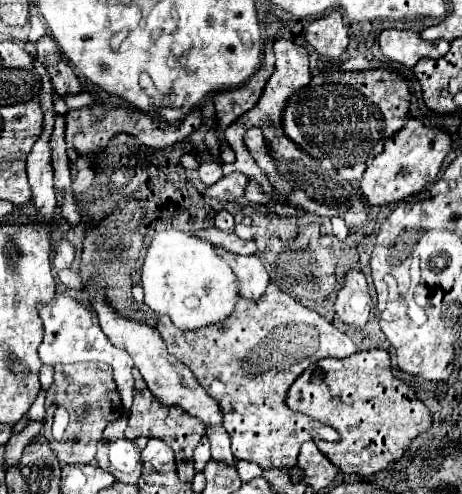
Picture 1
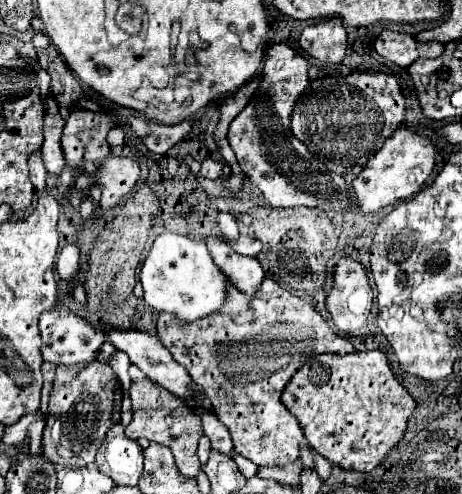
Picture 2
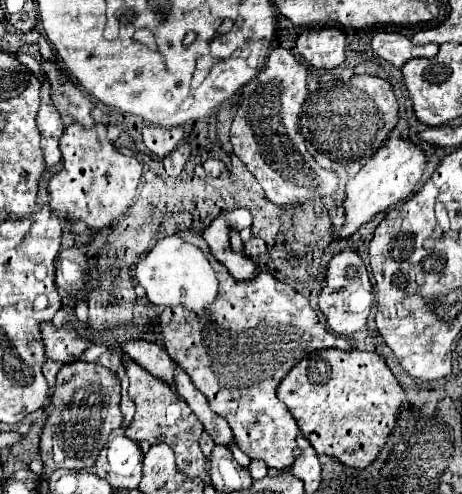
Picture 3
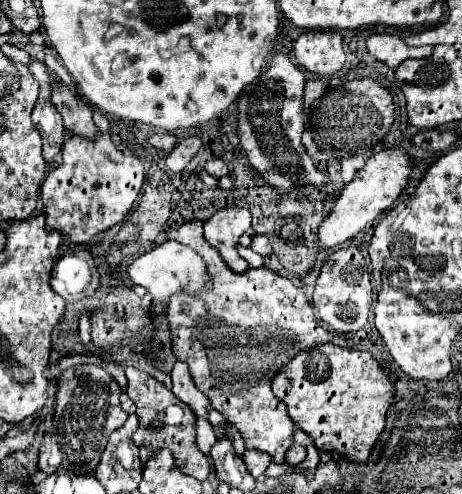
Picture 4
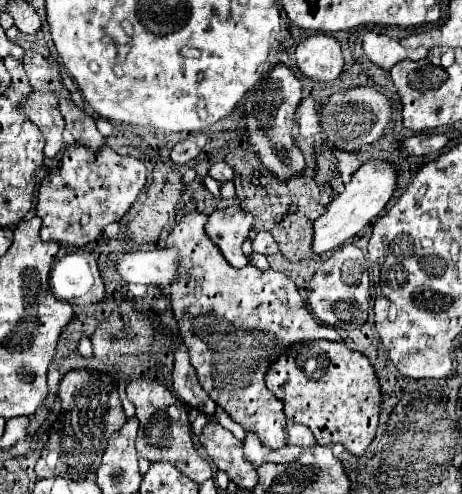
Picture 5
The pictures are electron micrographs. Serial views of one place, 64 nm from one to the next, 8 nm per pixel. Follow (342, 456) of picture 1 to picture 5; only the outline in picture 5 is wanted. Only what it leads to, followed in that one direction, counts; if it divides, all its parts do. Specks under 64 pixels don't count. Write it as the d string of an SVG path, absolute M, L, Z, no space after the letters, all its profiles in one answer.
M314 340L292 346L290 352L272 364L266 384L284 402L288 420L308 426L320 446L342 444L350 454L360 458L376 436L382 412L378 376L362 352L354 352L342 342Z

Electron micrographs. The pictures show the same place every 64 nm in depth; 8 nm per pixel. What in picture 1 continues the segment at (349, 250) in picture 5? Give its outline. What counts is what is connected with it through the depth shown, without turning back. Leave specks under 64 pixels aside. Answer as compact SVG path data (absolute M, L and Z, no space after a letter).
M348 270L344 288L338 292L336 298L336 312L346 324L356 330L366 326L370 316L370 292L366 278L360 270Z

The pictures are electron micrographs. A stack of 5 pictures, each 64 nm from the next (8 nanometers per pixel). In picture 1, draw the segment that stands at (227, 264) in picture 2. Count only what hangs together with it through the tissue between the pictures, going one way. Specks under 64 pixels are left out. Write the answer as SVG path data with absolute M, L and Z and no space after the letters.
M216 248L218 256L224 256L224 260L230 264L232 270L236 270L236 276L240 280L240 292L248 300L260 300L260 296L266 292L270 284L270 276L260 262L258 256L240 256L226 252L222 248Z

